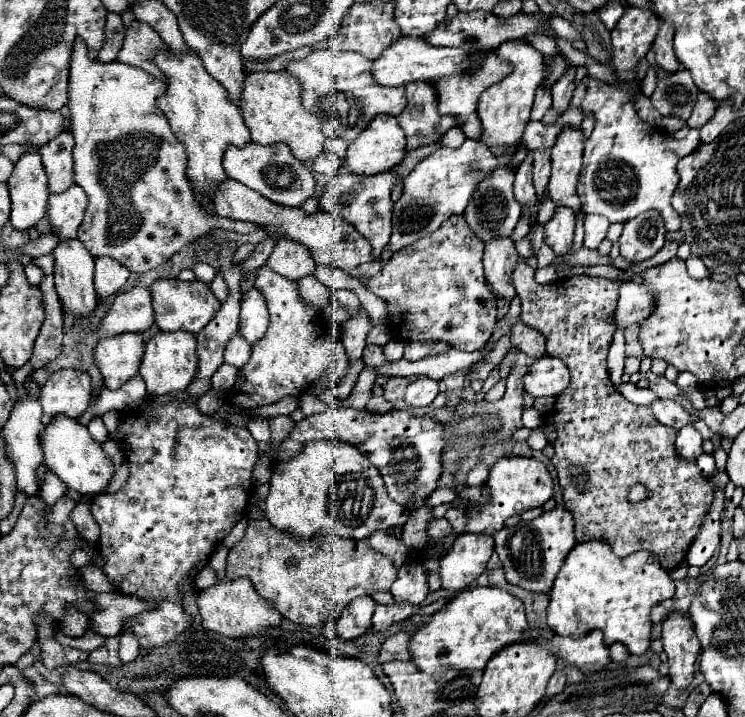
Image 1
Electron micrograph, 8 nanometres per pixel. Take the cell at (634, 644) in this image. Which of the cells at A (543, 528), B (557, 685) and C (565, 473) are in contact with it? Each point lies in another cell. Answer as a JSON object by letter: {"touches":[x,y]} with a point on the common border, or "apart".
{"A":{"touches":[560,567]},"B":"apart","C":{"touches":[629,555]}}

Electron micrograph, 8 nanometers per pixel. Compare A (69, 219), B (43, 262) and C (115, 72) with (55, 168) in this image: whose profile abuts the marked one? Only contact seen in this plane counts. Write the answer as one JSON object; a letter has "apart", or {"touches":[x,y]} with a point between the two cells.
{"A":{"touches":[63,191]},"B":"apart","C":{"touches":[72,155]}}

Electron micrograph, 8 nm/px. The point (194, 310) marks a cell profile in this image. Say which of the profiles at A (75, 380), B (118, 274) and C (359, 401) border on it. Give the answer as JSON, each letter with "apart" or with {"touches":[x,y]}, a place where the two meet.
{"A":"apart","B":"apart","C":"apart"}

